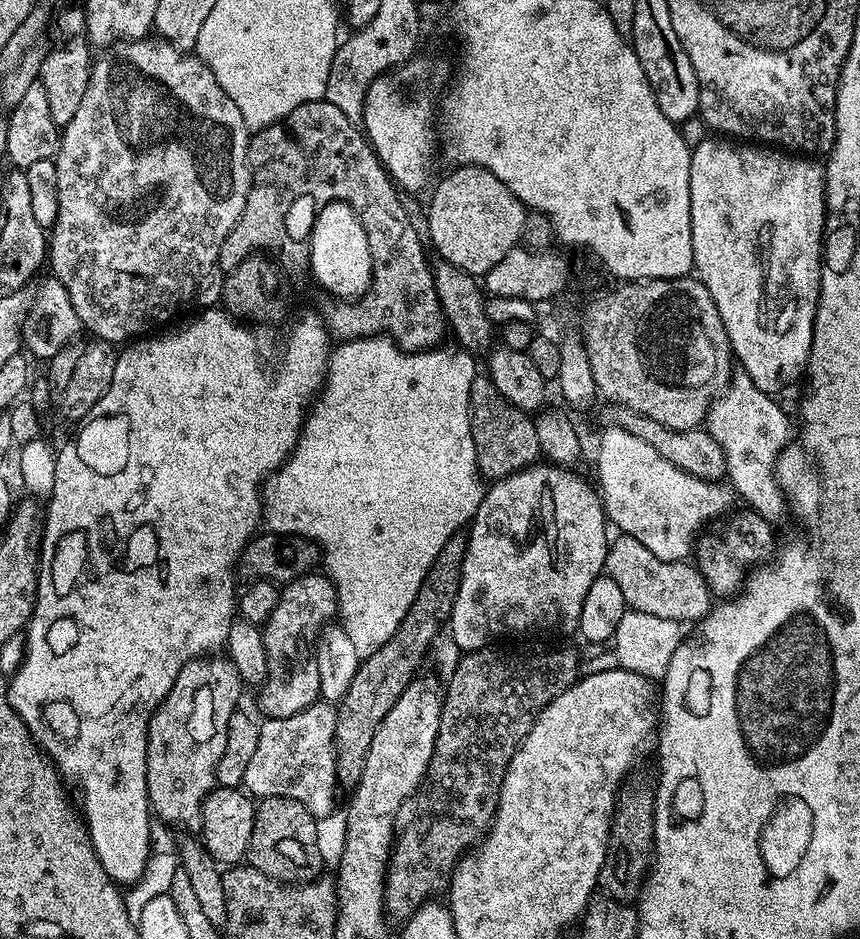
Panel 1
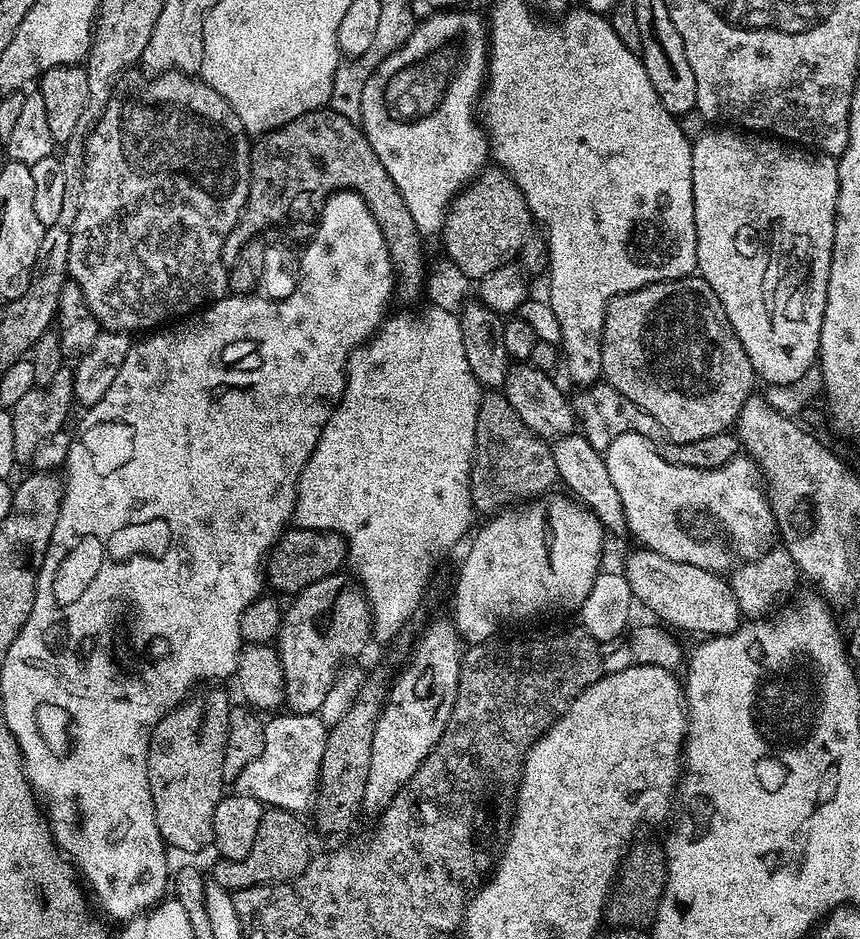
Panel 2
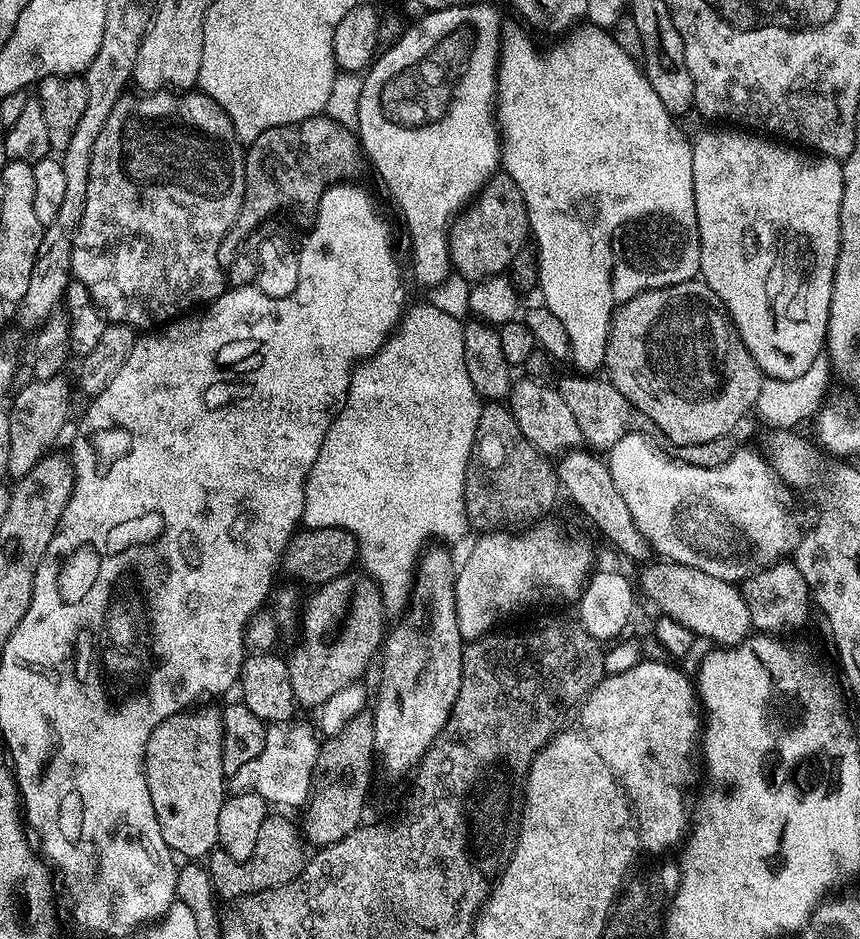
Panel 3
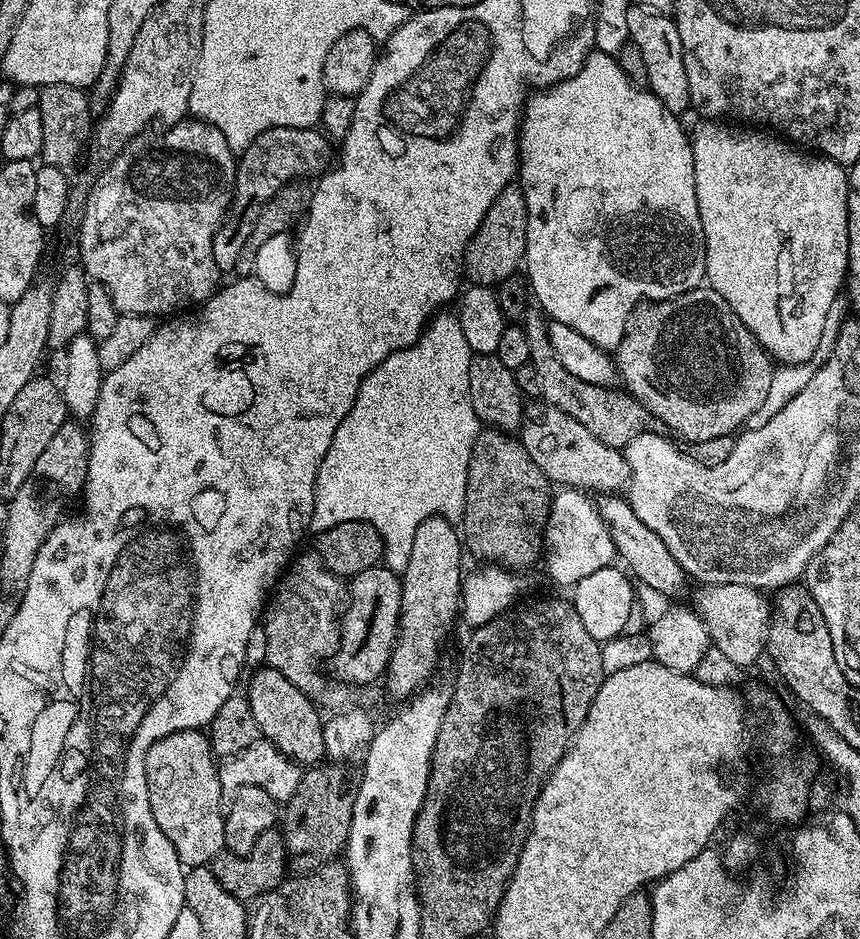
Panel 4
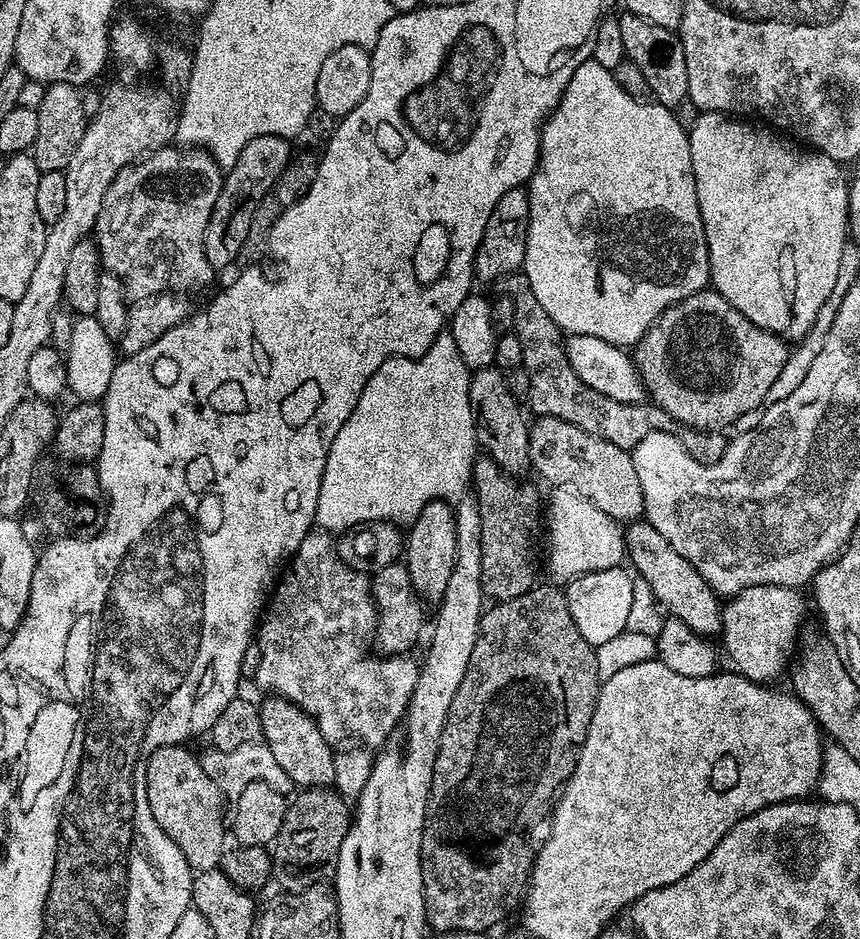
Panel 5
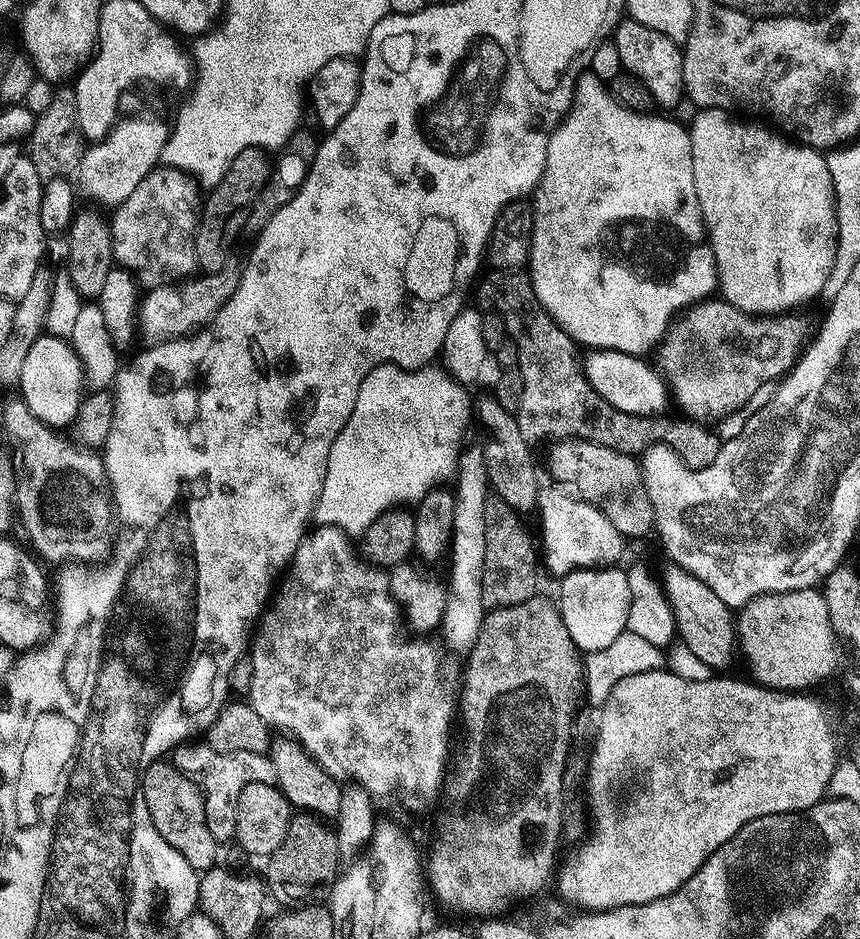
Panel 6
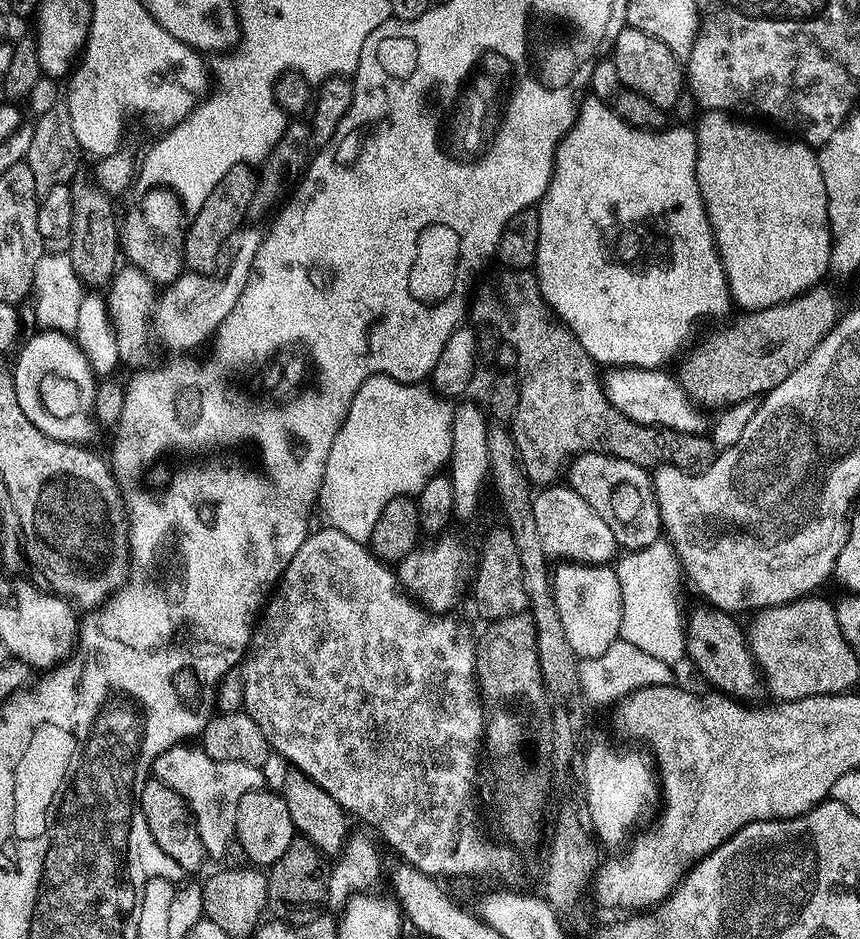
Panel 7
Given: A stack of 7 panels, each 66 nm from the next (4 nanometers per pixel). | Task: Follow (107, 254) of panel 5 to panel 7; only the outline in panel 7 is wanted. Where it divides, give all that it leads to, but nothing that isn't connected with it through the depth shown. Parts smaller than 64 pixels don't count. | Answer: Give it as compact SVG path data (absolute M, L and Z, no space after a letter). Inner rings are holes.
M169 187L153 190L149 196L128 204L128 213L119 221L122 256L131 267L142 270L153 285L167 286L184 275L184 234L186 215Z

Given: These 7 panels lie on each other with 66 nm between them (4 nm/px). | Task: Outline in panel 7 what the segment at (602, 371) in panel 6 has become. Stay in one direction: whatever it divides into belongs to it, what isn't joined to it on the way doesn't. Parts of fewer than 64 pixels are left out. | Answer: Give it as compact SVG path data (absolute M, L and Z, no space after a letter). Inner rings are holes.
M630 365L611 367L602 383L607 400L631 421L655 428L674 429L682 433L701 433L703 420L699 409L682 390L679 381L663 369L636 368ZM700 414L700 415L699 415Z

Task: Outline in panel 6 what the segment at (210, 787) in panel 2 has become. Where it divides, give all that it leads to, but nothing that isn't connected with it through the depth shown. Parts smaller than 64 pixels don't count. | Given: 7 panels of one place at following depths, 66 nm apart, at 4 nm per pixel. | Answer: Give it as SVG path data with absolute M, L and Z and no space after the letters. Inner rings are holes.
M157 762L144 771L140 785L158 834L162 834L162 838L166 838L166 842L170 842L170 846L174 846L174 850L178 850L197 872L207 872L217 863L218 842L206 824L205 794L197 781L171 762Z

